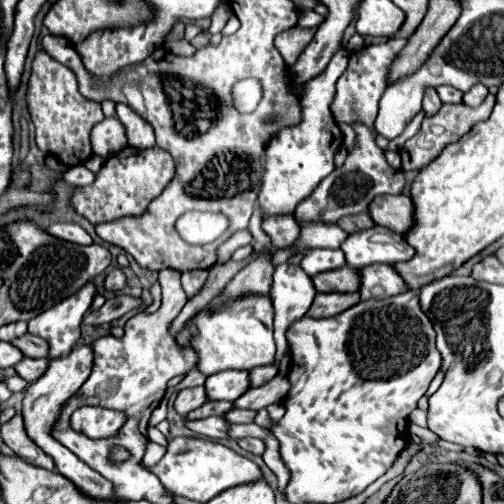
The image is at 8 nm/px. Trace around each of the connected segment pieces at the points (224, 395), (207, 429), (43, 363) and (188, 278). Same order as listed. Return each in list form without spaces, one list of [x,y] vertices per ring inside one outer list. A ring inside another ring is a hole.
[[[222,371],[210,375],[206,381],[206,393],[212,401],[236,401],[250,387],[248,371]]]
[[[206,417],[206,419],[200,419],[200,421],[188,421],[188,429],[196,431],[202,437],[226,439],[230,423],[224,417]]]
[[[24,357],[14,369],[18,371],[18,375],[22,379],[26,379],[28,383],[34,383],[48,369],[48,359],[30,359],[30,357]]]
[[[188,271],[188,273],[182,273],[182,287],[184,287],[184,291],[186,291],[186,295],[188,297],[192,297],[192,295],[196,295],[200,289],[202,289],[202,285],[206,283],[206,279],[208,279],[208,271]]]

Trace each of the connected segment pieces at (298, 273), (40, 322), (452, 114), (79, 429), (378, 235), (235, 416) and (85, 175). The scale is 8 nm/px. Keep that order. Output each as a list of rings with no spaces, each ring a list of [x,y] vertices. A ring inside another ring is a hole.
[[[282,263],[276,267],[270,291],[270,299],[274,305],[274,339],[278,347],[276,365],[280,365],[280,359],[288,349],[286,329],[308,313],[314,297],[316,297],[314,283],[302,271],[302,267],[290,263]]]
[[[88,283],[76,295],[64,299],[60,305],[44,311],[28,323],[32,335],[44,337],[50,343],[50,357],[56,359],[64,353],[70,353],[80,339],[80,323],[84,313],[90,309],[94,299],[94,285]]]
[[[490,93],[482,105],[478,107],[468,107],[464,103],[458,103],[458,105],[442,105],[442,109],[432,117],[432,119],[424,119],[422,121],[422,127],[418,131],[418,135],[414,135],[412,139],[408,139],[402,147],[402,171],[412,171],[412,169],[422,169],[426,167],[430,161],[434,161],[440,151],[450,145],[450,143],[456,143],[462,135],[466,135],[476,123],[480,121],[486,121],[492,113],[492,107],[494,107],[494,95]]]
[[[84,405],[72,413],[70,427],[76,433],[82,433],[90,439],[108,439],[118,433],[118,429],[126,423],[126,415],[122,411],[112,411],[104,407]]]
[[[372,227],[348,235],[342,245],[346,261],[350,267],[362,269],[374,263],[400,263],[414,257],[414,247],[410,247],[404,235],[398,235],[386,227]]]
[[[232,409],[226,419],[230,423],[252,423],[256,417],[256,411],[246,411],[246,409]]]
[[[80,164],[76,167],[68,167],[64,171],[64,181],[68,185],[74,185],[74,187],[86,187],[86,185],[92,185],[96,179],[96,173],[92,173],[90,169],[86,169],[86,165]]]

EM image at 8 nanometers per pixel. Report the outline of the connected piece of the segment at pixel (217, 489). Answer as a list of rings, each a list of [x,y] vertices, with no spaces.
[[[202,437],[170,439],[168,447],[166,447],[166,455],[154,467],[146,467],[146,469],[152,471],[164,483],[164,487],[168,487],[174,495],[194,499],[200,503],[208,503],[210,499],[214,499],[216,495],[220,495],[226,489],[262,479],[262,471],[254,461],[234,453],[232,449],[228,449],[216,441],[202,439]]]

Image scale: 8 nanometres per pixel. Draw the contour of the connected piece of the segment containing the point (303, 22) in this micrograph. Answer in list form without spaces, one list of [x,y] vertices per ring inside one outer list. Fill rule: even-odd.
[[[304,11],[304,13],[300,15],[298,25],[300,25],[300,27],[318,27],[322,21],[324,21],[324,17],[318,15],[316,11]]]

